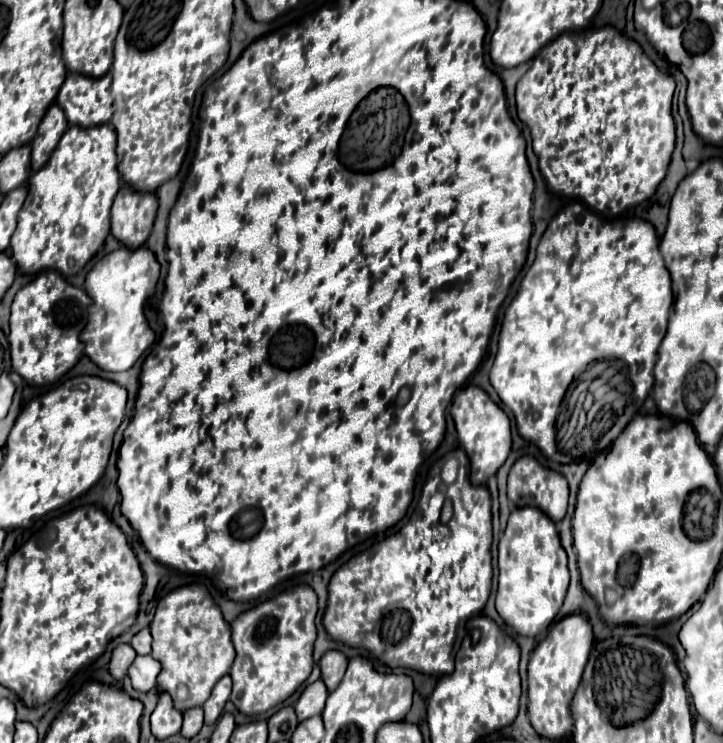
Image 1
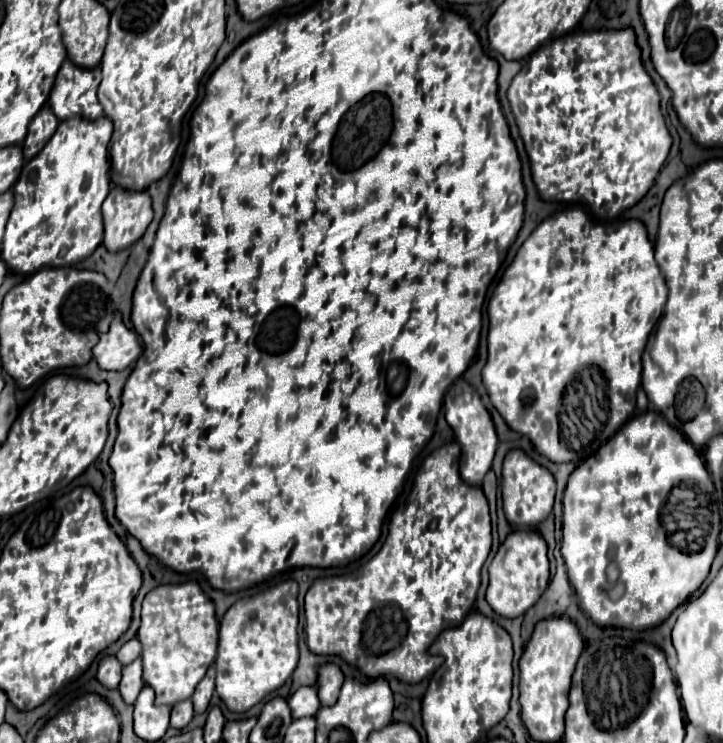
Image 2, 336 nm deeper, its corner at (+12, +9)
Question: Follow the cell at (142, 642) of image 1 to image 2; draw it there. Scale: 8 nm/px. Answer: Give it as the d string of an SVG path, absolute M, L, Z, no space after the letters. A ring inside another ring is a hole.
M134 637L134 639L130 639L128 643L124 643L122 647L120 647L120 651L116 653L116 657L118 657L118 661L122 663L122 665L130 665L134 659L138 659L142 655L142 645L140 645L140 641Z

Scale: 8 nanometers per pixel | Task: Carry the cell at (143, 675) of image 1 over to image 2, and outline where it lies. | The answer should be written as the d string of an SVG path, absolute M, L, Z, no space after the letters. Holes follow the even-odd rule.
M136 659L132 661L130 665L126 665L122 669L122 681L120 681L120 693L122 693L122 699L124 703L132 705L140 693L140 689L144 687L144 681L142 681L142 661Z

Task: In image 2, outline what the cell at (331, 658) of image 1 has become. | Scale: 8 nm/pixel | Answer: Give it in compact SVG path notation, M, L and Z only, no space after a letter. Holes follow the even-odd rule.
M328 663L328 665L320 667L318 697L320 697L322 707L328 707L328 705L336 703L336 697L340 695L340 689L342 689L342 683L344 683L344 675L342 675L338 665Z

